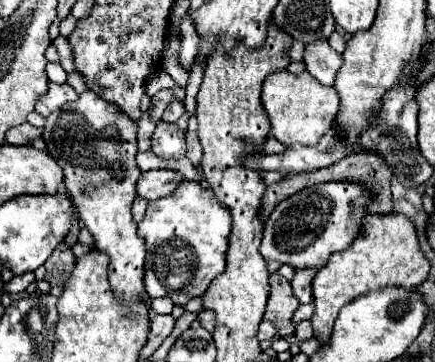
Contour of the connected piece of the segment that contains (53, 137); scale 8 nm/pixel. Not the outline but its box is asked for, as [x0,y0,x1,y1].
[43,89,149,305]

